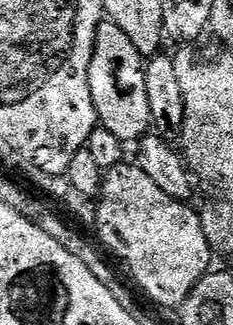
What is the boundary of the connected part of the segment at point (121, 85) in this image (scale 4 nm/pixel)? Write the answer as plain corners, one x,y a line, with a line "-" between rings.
102,20
97,28
89,72
91,99
95,103
100,128
111,131
111,135
119,135
119,139
126,143
140,142
150,132
153,123
150,100
147,99
146,64
146,58
135,51
135,43
119,31
117,24

